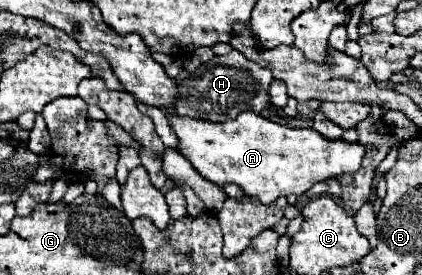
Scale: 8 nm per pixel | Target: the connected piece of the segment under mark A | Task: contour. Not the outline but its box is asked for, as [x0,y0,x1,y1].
[169,112,365,204]

